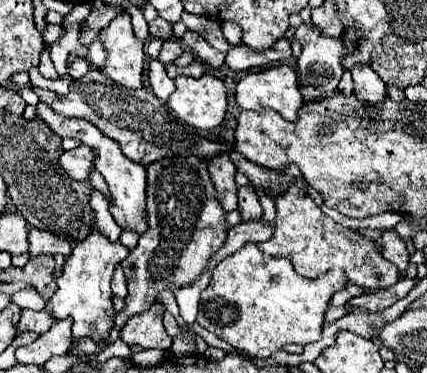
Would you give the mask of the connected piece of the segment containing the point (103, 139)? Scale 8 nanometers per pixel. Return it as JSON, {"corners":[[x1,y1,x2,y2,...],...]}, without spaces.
{"corners":[[38,103,36,105,36,115,46,121,50,125,50,129,60,135,60,137,74,137,80,139,84,145,90,145,98,151,98,159,96,159,96,169,102,173,108,191,110,191,110,213,114,217,114,221,124,229,124,231,134,231,138,235,142,235,148,229,148,219,144,219,144,211,146,211,146,169,140,163,134,163,132,159,128,159,116,141,108,139,106,135,102,135,100,131,96,131,96,127,92,127,92,123,84,121,84,119,68,119,58,115,56,111,52,111,50,105,46,103]]}

